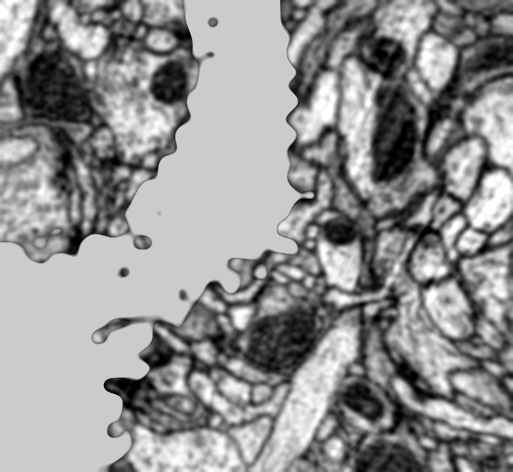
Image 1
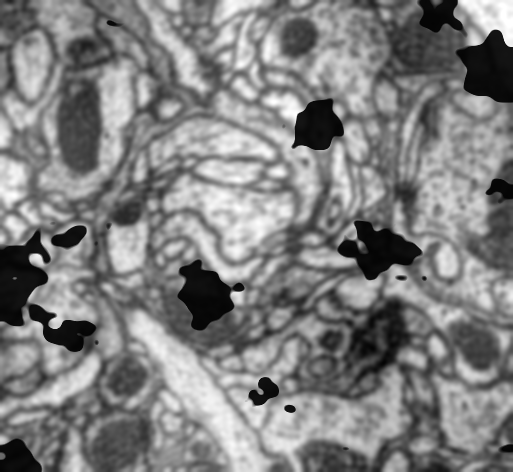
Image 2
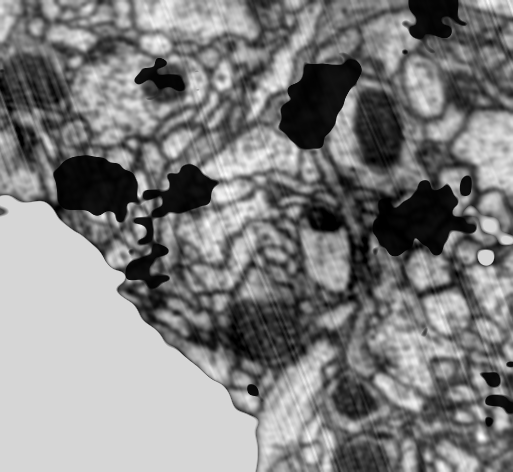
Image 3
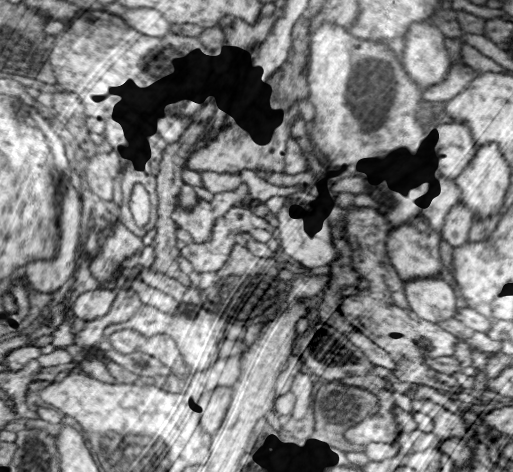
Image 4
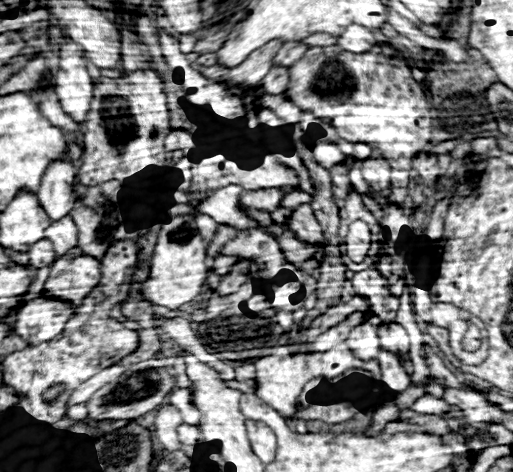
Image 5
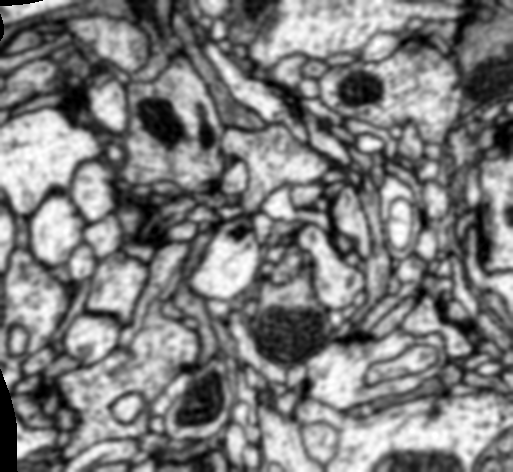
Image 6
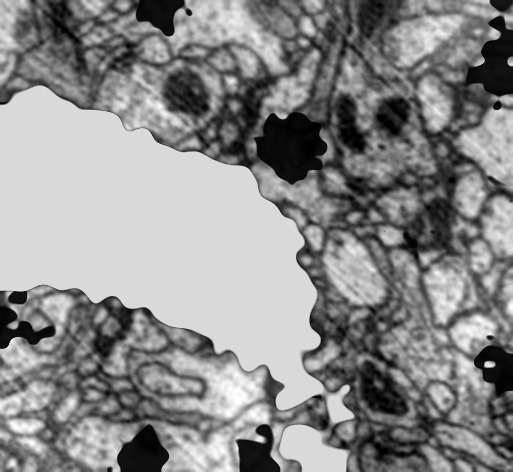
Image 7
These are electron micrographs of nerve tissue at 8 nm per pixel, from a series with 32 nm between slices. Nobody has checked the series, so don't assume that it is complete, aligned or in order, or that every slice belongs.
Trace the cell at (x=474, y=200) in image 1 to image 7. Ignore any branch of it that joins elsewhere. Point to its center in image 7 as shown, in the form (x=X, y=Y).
(x=505, y=224)

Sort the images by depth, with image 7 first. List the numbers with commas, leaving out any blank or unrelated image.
7, 6, 5, 4, 3, 2, 1

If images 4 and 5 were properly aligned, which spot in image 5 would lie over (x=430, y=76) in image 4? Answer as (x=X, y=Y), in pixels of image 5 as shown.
(x=72, y=101)

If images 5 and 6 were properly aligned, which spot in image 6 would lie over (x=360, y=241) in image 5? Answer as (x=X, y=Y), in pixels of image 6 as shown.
(x=402, y=222)

